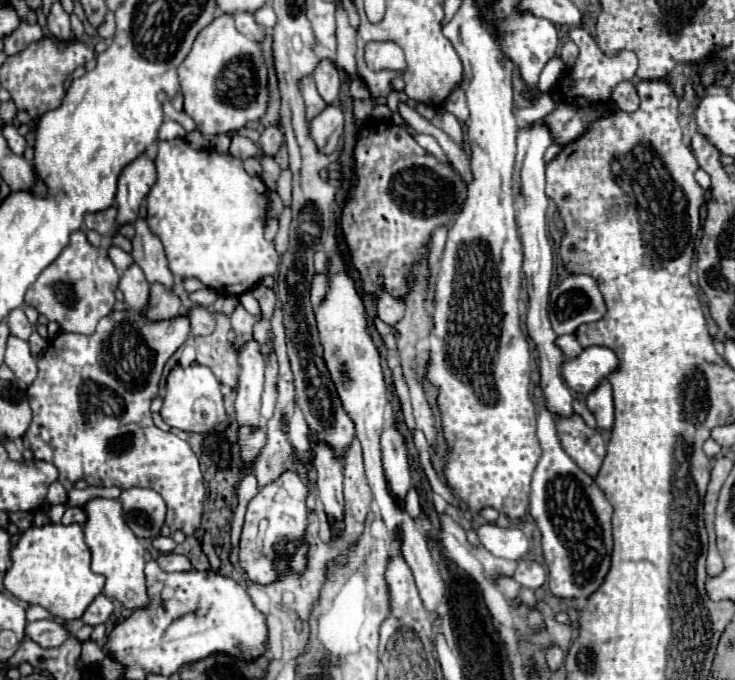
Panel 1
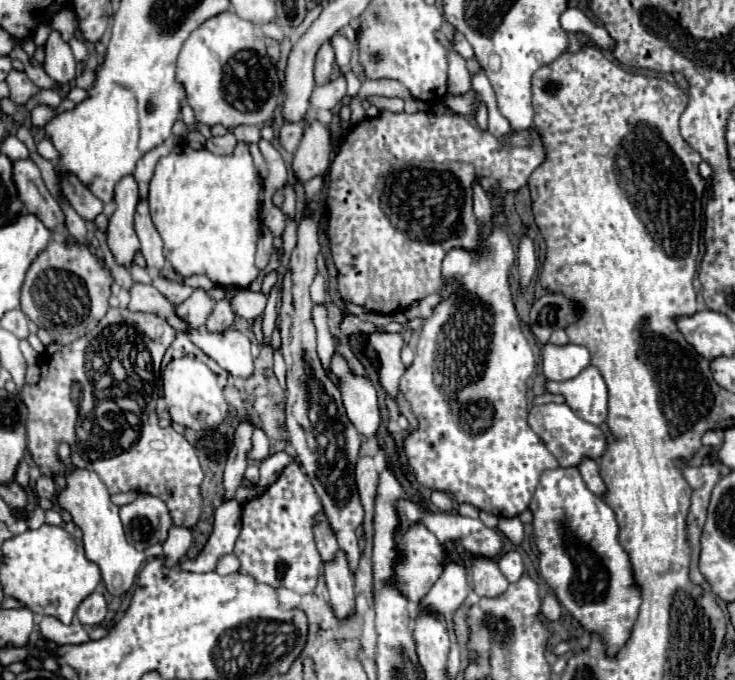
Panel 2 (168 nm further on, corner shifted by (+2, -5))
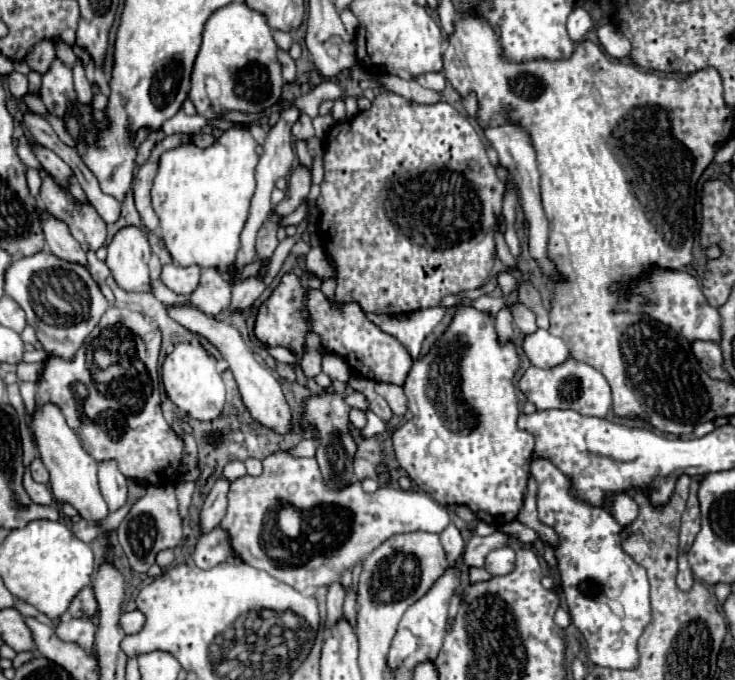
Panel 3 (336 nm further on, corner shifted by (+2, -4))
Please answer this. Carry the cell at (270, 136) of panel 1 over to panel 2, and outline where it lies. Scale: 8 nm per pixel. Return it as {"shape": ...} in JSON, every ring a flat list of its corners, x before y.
{"shape":[[297,122,297,124,283,124,281,134,279,134,279,142,281,142,281,146,287,152,295,152,299,142,301,142,301,136,303,136,303,124,301,122]]}

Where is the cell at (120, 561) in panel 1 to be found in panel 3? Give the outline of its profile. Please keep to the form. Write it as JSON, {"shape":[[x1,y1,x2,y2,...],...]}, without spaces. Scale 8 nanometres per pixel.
{"shape":[[45,405,43,409,35,411,33,423,29,427,35,435,35,443,41,453,41,461,45,463,45,467,51,475,51,489,53,489,55,499,59,503,73,505,85,521,101,523,109,515,109,507,99,489,97,461,81,447,77,435,67,427,61,411,53,405]]}

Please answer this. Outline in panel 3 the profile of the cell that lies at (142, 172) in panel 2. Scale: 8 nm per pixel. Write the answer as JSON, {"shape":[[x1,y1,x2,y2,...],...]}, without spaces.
{"shape":[[151,133,141,145,139,145,139,153,137,153,137,165,143,165,147,159,149,159,149,155,151,155,151,151,153,151,153,147,159,143,159,141,163,141,165,139,165,133]]}

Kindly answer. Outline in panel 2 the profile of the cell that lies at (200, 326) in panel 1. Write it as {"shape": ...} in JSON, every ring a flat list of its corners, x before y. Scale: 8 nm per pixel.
{"shape":[[225,298,225,300,219,300,219,302,215,304,213,314,207,318,205,328,207,328,209,332,221,332,221,330,227,330,227,328,233,324,233,320,235,320,235,312,233,312,229,300]]}

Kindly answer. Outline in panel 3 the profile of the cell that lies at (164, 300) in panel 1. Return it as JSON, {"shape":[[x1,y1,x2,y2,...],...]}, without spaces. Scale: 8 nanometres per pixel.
{"shape":[[165,265,161,271,161,281,177,295,191,295,199,285,199,267,179,267,179,265]]}

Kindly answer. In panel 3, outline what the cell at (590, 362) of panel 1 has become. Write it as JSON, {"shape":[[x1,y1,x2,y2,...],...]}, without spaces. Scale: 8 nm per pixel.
{"shape":[[539,329,533,335,527,335,523,341,523,351,529,357,529,361,541,369,557,367,567,359,571,359,571,351,567,343,545,329]]}

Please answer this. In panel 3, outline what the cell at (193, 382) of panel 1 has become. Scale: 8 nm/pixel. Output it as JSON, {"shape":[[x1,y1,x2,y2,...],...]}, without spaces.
{"shape":[[191,343,175,345,173,353,169,353,163,361,161,379,167,397,191,419,209,423,221,415,225,405,225,385,215,369,215,359,207,351,203,351,203,347,195,347]]}

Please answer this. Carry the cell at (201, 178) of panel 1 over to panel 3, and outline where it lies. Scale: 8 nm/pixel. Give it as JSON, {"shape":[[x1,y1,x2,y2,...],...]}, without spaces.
{"shape":[[231,127,217,139,217,143,213,143,213,147,199,149,193,143,183,143,159,157,159,169,151,189,153,209,161,221,159,231,165,247,171,253,173,261,181,267,199,265,203,269,211,267,219,271,235,269,237,253,241,249,241,231,247,223,249,205,255,193,255,167,259,161,255,147,257,143,249,131,237,131,235,127]]}

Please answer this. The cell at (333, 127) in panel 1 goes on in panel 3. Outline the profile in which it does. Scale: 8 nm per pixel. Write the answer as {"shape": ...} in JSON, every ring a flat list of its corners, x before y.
{"shape":[[297,163,291,171,291,177,289,177,289,189,287,189,287,197,275,207,275,211,285,217,289,213,293,213,299,203,309,195,309,189,311,189,311,169]]}

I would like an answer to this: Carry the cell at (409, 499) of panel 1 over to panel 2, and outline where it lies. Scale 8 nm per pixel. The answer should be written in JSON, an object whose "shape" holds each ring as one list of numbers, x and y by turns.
{"shape":[[423,524,411,526,405,536,397,540,397,564,393,566,393,572,397,572,397,580,401,580,401,592,409,596,409,602,419,602,429,592,443,572,443,560,445,552,441,542]]}

